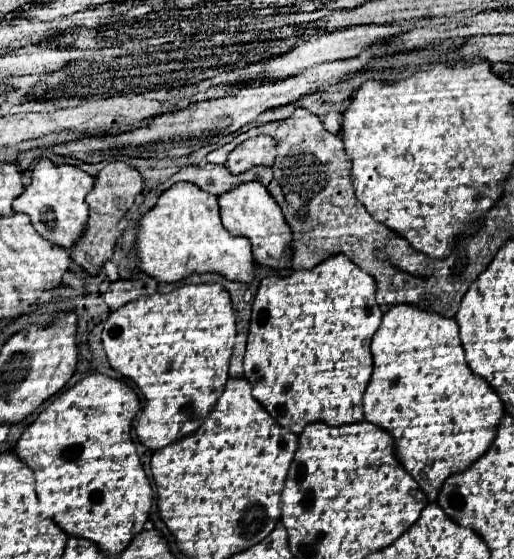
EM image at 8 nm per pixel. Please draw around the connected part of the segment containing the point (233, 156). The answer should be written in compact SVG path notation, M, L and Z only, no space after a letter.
M256 136L236 146L226 160L226 168L232 174L240 174L252 166L272 166L276 158L276 140L272 136Z

